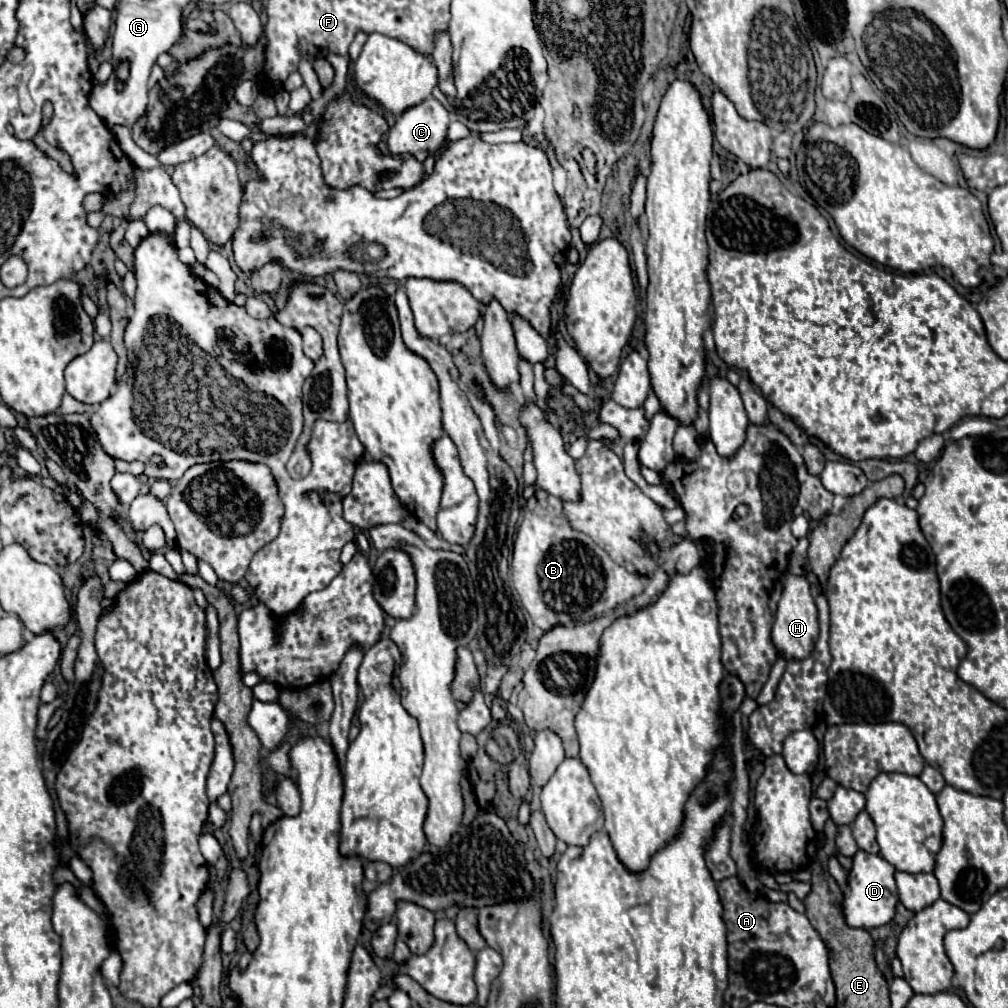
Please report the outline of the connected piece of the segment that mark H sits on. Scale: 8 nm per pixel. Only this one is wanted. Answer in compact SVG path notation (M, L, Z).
M784 574L782 584L784 584L784 590L782 590L782 598L778 602L774 624L772 624L772 642L784 660L804 660L812 654L812 648L818 640L818 632L820 632L818 610L810 594L810 584L804 576Z

